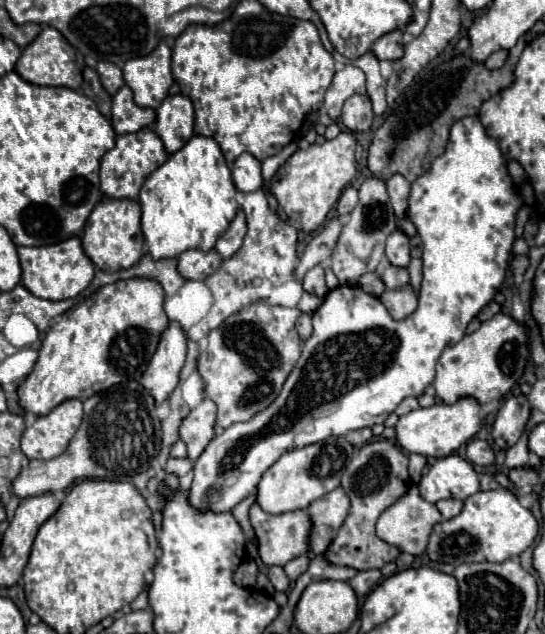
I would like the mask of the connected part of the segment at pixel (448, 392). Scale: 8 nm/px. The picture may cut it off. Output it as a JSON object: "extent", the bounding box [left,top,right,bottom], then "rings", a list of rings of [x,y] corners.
{"extent":[434,313,526,405],"rings":[[[498,313],[490,321],[484,321],[480,329],[464,335],[462,341],[444,349],[436,365],[434,389],[436,395],[452,405],[458,399],[474,397],[480,405],[494,399],[502,399],[520,379],[526,367],[526,331],[508,315]]]}

